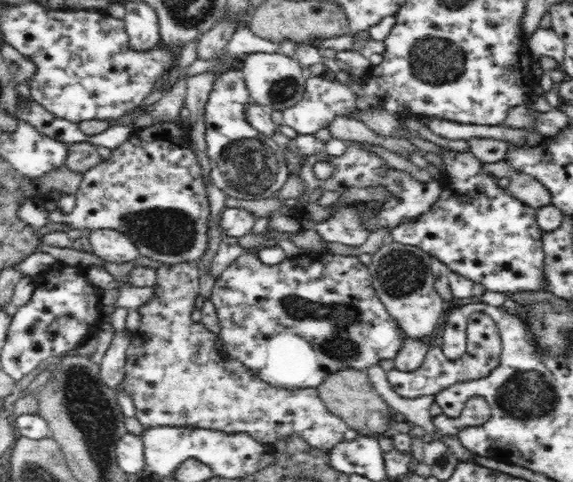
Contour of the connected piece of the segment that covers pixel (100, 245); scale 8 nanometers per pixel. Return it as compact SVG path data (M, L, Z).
M97 229L88 238L93 246L93 254L104 262L122 264L141 257L132 239L119 230Z

